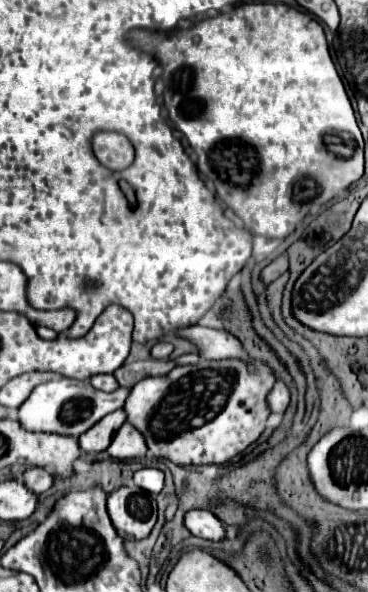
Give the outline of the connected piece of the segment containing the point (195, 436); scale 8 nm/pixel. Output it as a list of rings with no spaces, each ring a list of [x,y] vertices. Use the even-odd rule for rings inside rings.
[[[201,360],[195,366],[177,366],[165,376],[143,378],[131,388],[123,410],[127,414],[127,422],[145,436],[147,448],[153,456],[169,458],[179,466],[225,464],[255,442],[265,430],[265,420],[269,416],[265,396],[273,384],[275,378],[271,370],[257,360],[251,360],[251,366],[241,360]]]

